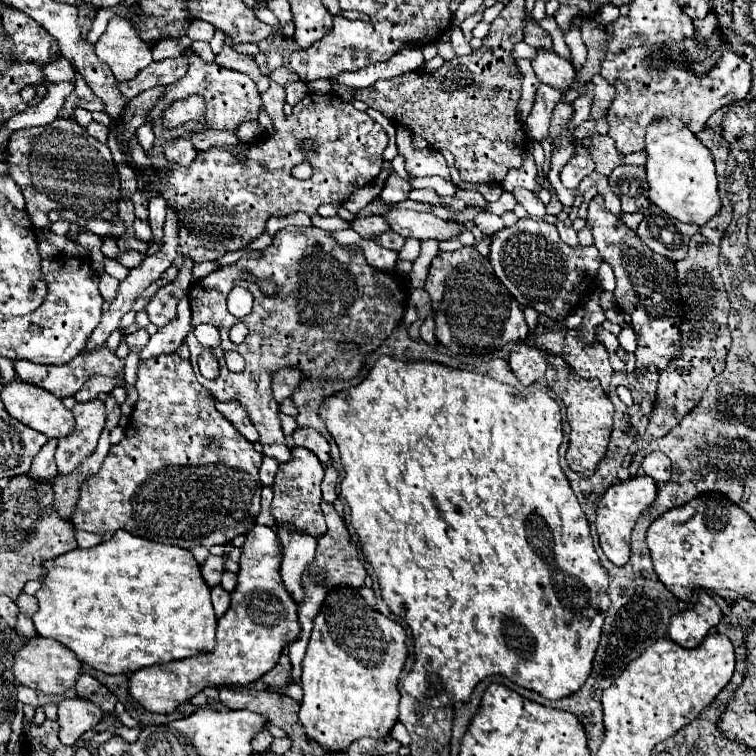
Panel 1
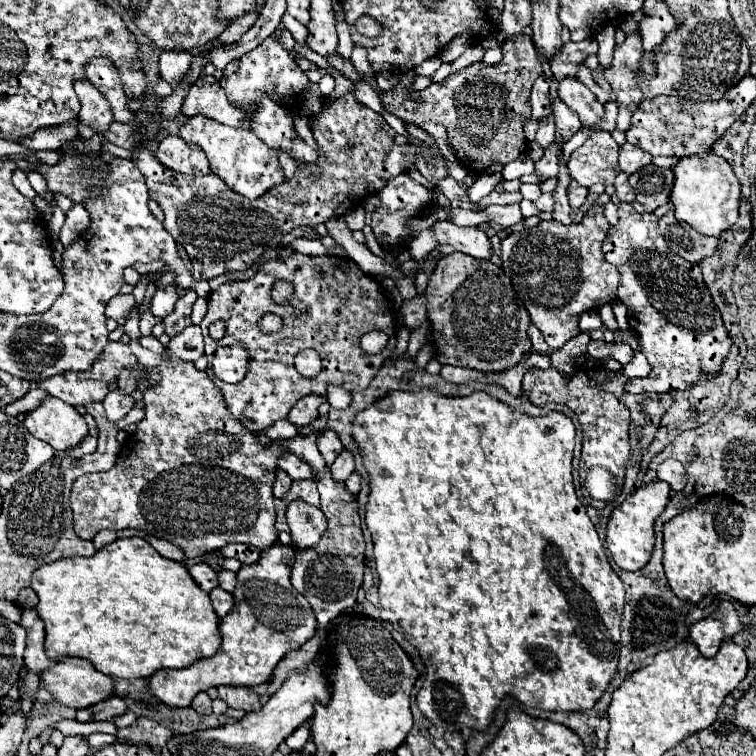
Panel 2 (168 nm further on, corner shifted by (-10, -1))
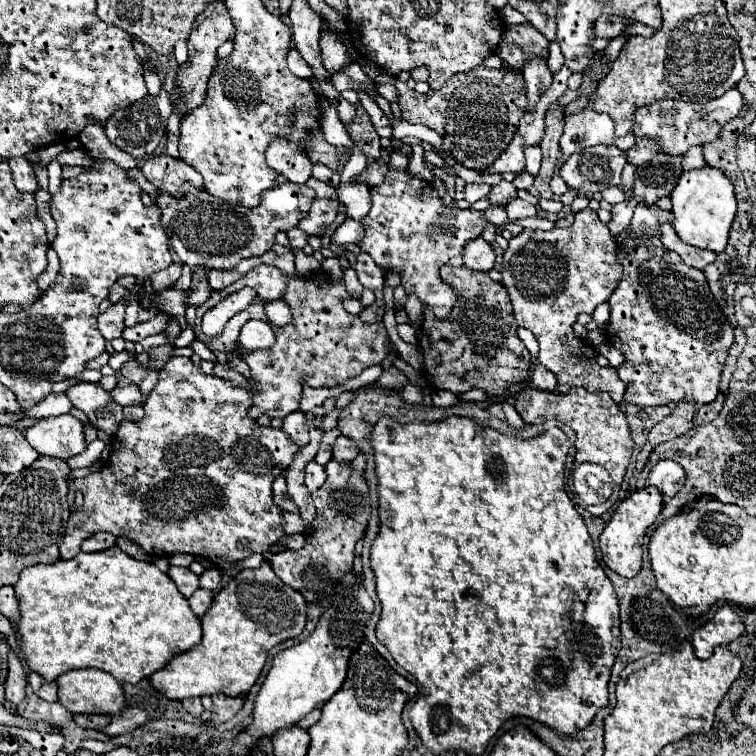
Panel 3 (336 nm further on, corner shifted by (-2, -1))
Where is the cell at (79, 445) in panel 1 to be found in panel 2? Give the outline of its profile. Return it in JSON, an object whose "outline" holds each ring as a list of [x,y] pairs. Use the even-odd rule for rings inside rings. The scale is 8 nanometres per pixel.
{"outline":[[[110,391],[104,397],[104,409],[106,409],[106,417],[108,421],[118,421],[122,419],[134,405],[134,399],[130,395],[122,395],[120,391]]]}

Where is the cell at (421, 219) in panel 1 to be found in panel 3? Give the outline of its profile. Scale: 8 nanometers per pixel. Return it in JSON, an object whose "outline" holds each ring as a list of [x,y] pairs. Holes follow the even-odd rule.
{"outline":[[[472,239],[464,251],[464,265],[472,271],[488,273],[494,267],[496,253],[484,239]]]}

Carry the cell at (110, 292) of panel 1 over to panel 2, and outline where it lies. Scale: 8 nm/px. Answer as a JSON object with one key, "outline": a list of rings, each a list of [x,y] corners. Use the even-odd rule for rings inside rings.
{"outline":[[[118,293],[118,295],[114,295],[114,297],[108,301],[108,305],[106,305],[106,317],[112,317],[112,319],[116,319],[116,321],[122,325],[122,323],[126,321],[128,309],[132,309],[134,303],[136,303],[136,301],[134,301],[132,295],[122,295],[122,293]]]}

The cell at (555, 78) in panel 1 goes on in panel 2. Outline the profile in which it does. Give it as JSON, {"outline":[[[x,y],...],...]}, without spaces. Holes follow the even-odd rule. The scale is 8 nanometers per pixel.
{"outline":[[[566,77],[558,85],[558,97],[570,105],[572,111],[578,113],[582,125],[592,127],[596,121],[602,119],[604,107],[598,103],[594,93],[576,77]]]}

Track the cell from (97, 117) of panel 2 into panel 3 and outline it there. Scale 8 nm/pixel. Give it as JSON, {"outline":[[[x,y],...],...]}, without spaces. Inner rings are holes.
{"outline":[[[88,123],[78,139],[82,141],[84,151],[96,161],[112,161],[120,169],[132,169],[138,165],[132,155],[126,155],[122,149],[106,139],[104,127],[98,127],[98,123]]]}

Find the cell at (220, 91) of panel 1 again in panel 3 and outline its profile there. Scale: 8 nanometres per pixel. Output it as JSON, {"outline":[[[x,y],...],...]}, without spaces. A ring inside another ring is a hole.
{"outline":[[[276,139],[270,143],[266,151],[266,161],[272,169],[284,175],[292,183],[306,183],[312,175],[312,163],[294,147],[294,143],[286,143],[286,139]]]}

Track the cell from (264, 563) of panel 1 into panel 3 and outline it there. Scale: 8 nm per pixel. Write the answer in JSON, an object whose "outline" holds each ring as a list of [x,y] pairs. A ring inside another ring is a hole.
{"outline":[[[264,561],[258,569],[242,569],[226,587],[222,587],[210,609],[200,617],[202,639],[196,647],[178,653],[160,671],[150,677],[150,683],[168,699],[186,699],[224,693],[228,697],[246,695],[268,659],[268,651],[278,643],[296,637],[304,631],[306,601],[276,577]]]}

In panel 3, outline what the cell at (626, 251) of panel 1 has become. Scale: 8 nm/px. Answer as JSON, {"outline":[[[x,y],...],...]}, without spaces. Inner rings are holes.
{"outline":[[[642,239],[642,243],[626,243],[620,249],[618,259],[624,265],[624,279],[612,293],[612,315],[604,329],[606,341],[624,355],[622,367],[618,367],[620,379],[626,383],[626,403],[634,405],[668,405],[668,403],[692,403],[706,405],[718,395],[720,375],[728,349],[734,343],[734,329],[718,307],[708,281],[702,271],[686,267],[682,259],[664,249],[660,239]]]}

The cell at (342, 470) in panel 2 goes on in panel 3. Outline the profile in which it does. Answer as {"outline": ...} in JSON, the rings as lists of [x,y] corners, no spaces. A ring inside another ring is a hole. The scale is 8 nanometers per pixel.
{"outline":[[[340,435],[340,437],[336,439],[336,443],[334,443],[334,459],[336,459],[336,461],[346,461],[346,463],[350,463],[358,453],[360,453],[360,451],[358,451],[358,447],[356,447],[356,443],[354,443],[352,439],[348,439],[348,437],[344,437],[344,435]]]}

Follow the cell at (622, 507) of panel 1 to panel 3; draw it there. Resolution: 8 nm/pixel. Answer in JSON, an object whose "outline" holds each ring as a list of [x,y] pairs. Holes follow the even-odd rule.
{"outline":[[[646,487],[640,491],[634,491],[628,499],[624,499],[618,509],[614,511],[612,519],[608,521],[606,529],[600,535],[600,551],[604,563],[622,577],[636,577],[642,567],[642,543],[646,529],[656,521],[664,505],[662,493],[656,487]]]}

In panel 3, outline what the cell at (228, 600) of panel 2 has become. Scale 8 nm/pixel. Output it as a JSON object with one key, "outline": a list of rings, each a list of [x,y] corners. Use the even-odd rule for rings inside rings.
{"outline":[[[198,589],[198,591],[194,591],[194,595],[188,599],[188,605],[190,605],[190,609],[192,609],[198,617],[202,617],[202,615],[206,613],[206,609],[210,607],[212,599],[214,599],[214,593]]]}

